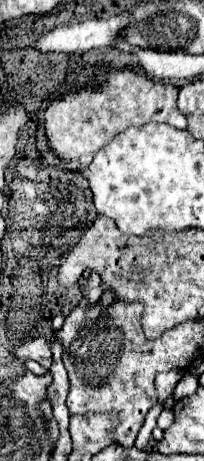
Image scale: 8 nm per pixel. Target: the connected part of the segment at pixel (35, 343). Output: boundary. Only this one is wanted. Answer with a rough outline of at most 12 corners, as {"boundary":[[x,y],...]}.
{"boundary":[[34,338],[16,348],[16,358],[32,358],[42,368],[52,366],[46,338]]}

